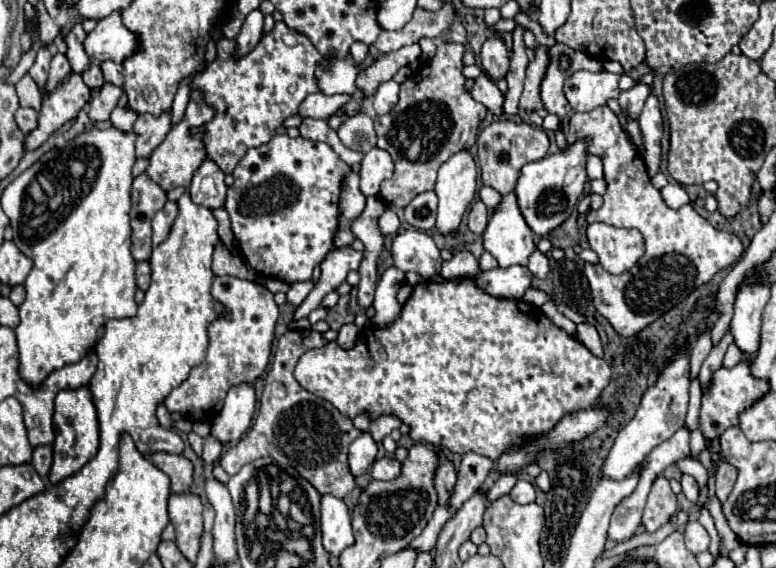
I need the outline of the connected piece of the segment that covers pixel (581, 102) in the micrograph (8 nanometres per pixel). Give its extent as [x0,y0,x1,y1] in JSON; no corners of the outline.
[565,72,619,112]

